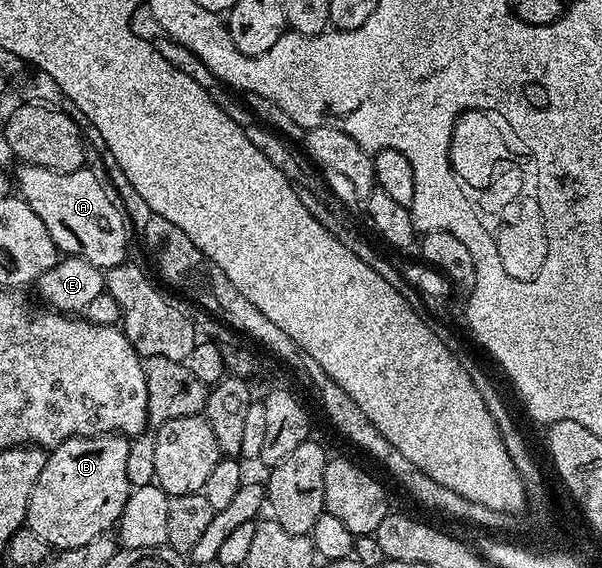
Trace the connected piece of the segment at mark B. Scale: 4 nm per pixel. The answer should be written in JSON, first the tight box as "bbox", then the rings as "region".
{"bbox":[26,434,132,551],"region":[[[121,434],[69,438],[46,455],[44,472],[32,488],[26,526],[55,551],[80,548],[88,540],[113,531],[132,489],[128,480],[131,439]]]}

